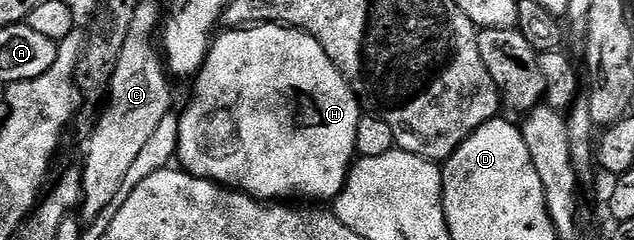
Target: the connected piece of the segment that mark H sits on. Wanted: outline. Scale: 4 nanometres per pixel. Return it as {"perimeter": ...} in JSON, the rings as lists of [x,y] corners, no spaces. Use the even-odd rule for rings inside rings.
{"perimeter":[[[273,20],[263,24],[249,24],[243,28],[228,28],[223,31],[224,35],[221,33],[215,39],[208,53],[207,62],[201,66],[199,74],[195,75],[196,95],[193,96],[188,111],[183,111],[180,120],[179,165],[191,170],[191,173],[213,180],[223,180],[225,183],[235,184],[241,191],[268,198],[282,194],[305,194],[308,198],[339,199],[343,195],[344,187],[348,184],[348,171],[352,169],[354,159],[358,154],[362,125],[360,102],[356,99],[351,84],[344,79],[343,72],[332,63],[332,58],[324,51],[323,44],[315,38],[317,37],[315,33],[304,28],[297,28],[295,25],[292,25],[293,27],[280,25],[284,24]]]}

